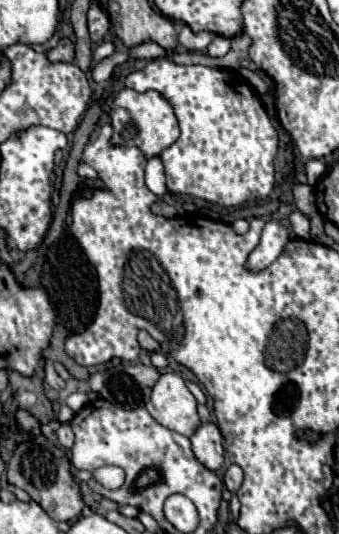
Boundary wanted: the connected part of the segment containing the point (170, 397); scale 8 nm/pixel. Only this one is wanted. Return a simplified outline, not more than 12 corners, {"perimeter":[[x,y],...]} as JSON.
{"perimeter":[[162,373],[148,413],[190,437],[200,425],[184,379]]}

